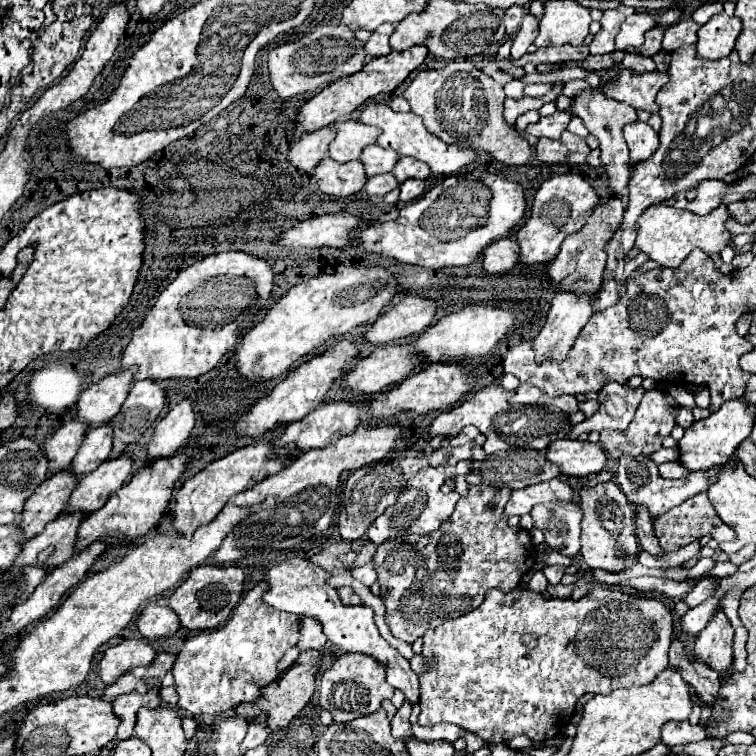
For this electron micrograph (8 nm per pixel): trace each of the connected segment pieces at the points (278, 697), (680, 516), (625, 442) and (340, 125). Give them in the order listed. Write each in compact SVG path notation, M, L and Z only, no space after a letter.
M302 652L298 660L308 660L308 662L292 664L292 668L286 670L284 674L280 674L278 680L274 680L272 684L262 688L262 694L258 700L248 702L248 704L240 704L236 708L236 712L240 716L244 716L246 720L254 720L260 714L266 714L270 730L284 730L290 724L290 720L308 704L308 700L314 694L314 678L316 678L316 670L318 670L316 666L320 662L320 656L316 656L316 652Z
M706 492L688 498L688 500L682 502L680 506L670 508L668 512L664 512L662 516L658 516L658 518L654 520L654 534L656 534L658 542L660 542L660 548L662 548L666 554L668 554L668 552L676 552L676 550L688 546L690 542L698 540L707 533L713 534L714 537L718 536L718 541L729 541L727 539L731 541L736 538L735 532L722 522L720 516L716 516L716 510L712 508Z
M650 390L644 394L634 420L630 422L630 428L626 432L614 432L614 430L602 430L600 432L600 448L610 456L610 458L620 458L624 454L628 456L640 456L640 454L652 454L660 448L662 438L670 434L674 428L674 420L678 416L678 404L676 400L660 390Z
M336 122L336 138L332 140L330 148L328 148L328 156L336 162L350 162L350 160L358 160L360 152L374 144L380 128L376 126L366 126L362 122Z

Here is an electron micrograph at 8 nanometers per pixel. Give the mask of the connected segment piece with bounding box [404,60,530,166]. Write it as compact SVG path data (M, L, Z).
M466 60L448 62L438 70L422 70L406 88L404 98L410 102L412 112L422 116L424 126L440 136L440 140L456 144L476 144L478 150L490 152L490 156L508 166L526 164L530 158L530 144L518 136L516 128L510 128L502 118L504 90L498 82L480 70L466 72Z

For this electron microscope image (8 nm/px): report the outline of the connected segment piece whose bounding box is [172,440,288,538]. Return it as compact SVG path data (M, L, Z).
M258 440L220 460L210 462L204 470L200 470L196 476L186 480L180 486L180 490L176 492L176 506L174 506L174 514L172 514L174 530L178 534L190 538L198 526L212 522L234 494L240 494L240 492L252 488L254 484L258 484L272 472L278 472L280 468L284 468L284 464L288 464L288 460L270 458L270 442L266 442L266 440Z

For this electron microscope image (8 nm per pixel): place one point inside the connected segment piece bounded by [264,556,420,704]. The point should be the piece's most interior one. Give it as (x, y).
(298, 586)

